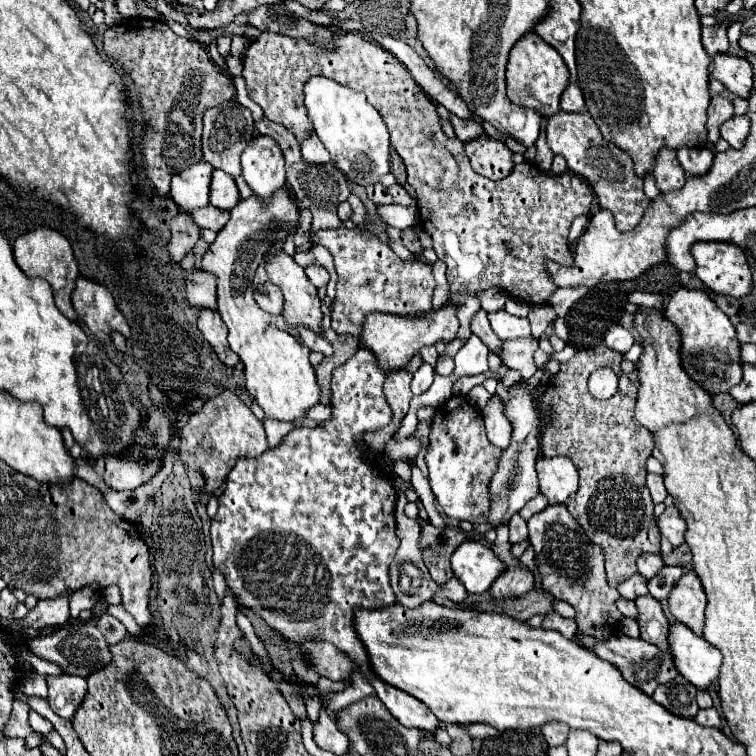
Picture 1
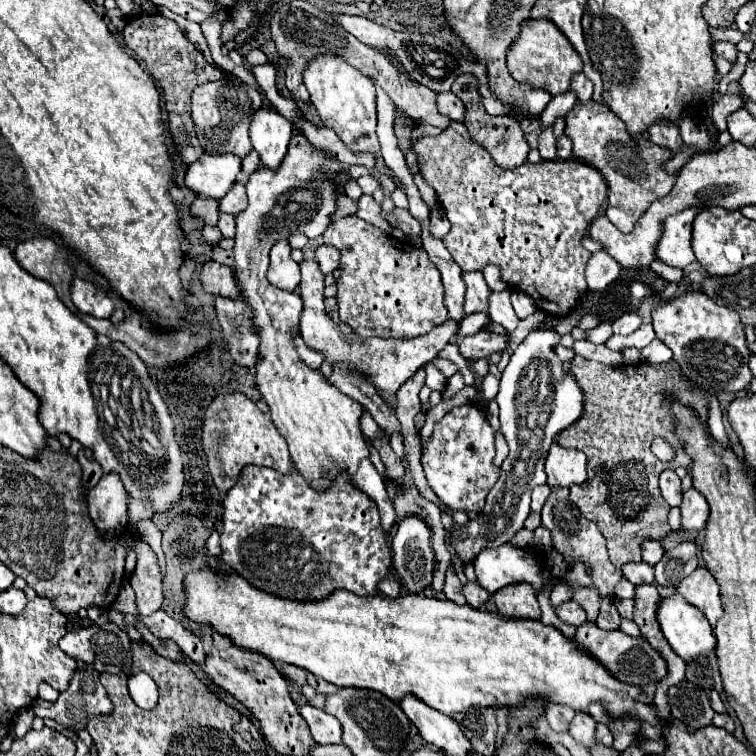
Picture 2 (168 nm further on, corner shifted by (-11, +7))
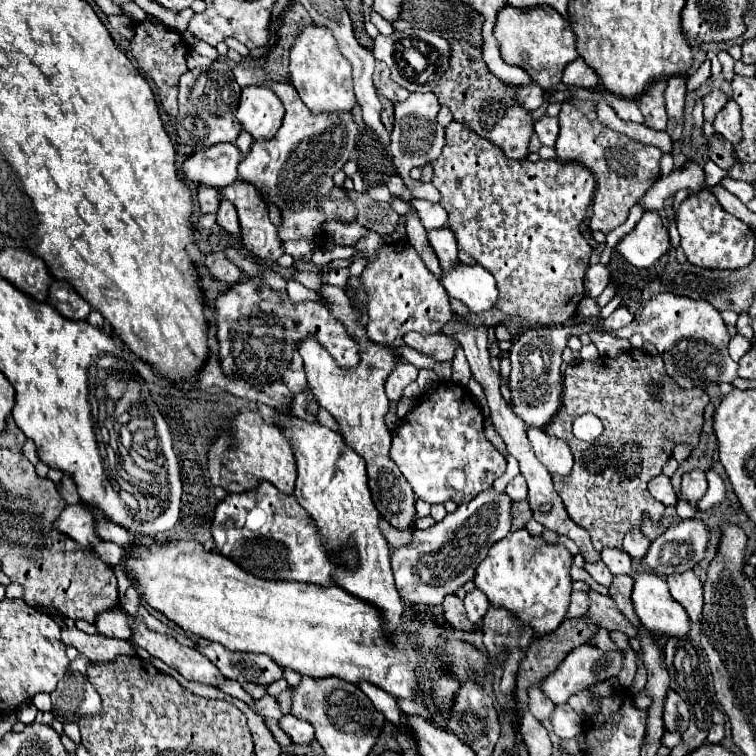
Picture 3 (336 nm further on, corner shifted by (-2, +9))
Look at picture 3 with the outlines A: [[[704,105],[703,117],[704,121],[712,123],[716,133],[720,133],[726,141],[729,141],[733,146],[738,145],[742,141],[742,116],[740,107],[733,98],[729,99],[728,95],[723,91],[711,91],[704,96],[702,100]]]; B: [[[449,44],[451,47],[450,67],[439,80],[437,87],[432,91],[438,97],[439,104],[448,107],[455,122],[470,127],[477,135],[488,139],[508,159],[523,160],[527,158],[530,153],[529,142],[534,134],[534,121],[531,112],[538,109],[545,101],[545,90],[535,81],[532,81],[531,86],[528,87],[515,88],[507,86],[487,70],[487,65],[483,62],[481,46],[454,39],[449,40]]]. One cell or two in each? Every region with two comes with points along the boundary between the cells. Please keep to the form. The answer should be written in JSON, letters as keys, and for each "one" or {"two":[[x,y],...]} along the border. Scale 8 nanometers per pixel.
{"A":{"two":[[730,99],[714,116],[712,123]]},"B":{"two":[[516,88],[513,97],[530,112]]}}

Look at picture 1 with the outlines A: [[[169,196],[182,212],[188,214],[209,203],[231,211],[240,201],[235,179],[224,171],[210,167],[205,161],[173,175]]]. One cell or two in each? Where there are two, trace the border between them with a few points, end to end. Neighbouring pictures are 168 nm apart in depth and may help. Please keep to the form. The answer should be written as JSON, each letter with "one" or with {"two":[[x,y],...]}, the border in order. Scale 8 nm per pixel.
{"A":{"two":[[214,168],[209,182],[210,202]]}}

